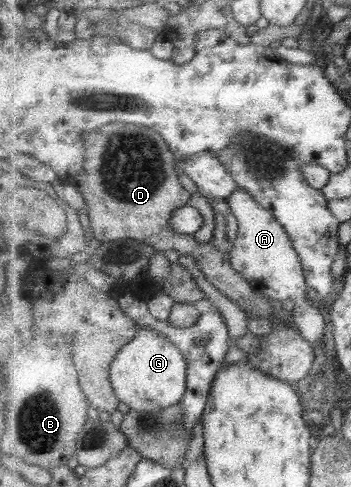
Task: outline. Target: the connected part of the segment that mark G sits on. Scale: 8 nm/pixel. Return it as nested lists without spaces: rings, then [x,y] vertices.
[[[142,327],[112,362],[110,379],[121,402],[132,411],[159,413],[182,402],[188,389],[188,362],[167,335]]]

